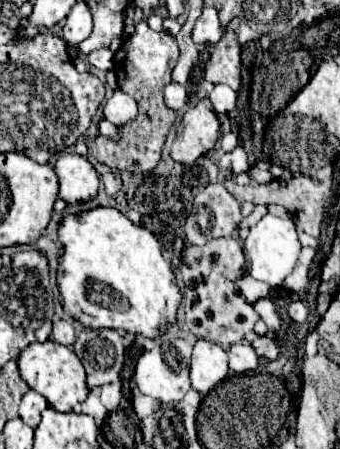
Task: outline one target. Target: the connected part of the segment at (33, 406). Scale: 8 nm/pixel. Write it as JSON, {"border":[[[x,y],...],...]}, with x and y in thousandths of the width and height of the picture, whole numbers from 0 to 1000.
{"border":[[[82,869],[76,882],[65,886],[65,900],[59,900],[59,931],[65,931],[82,949],[106,953],[106,949],[118,944],[118,918],[124,918],[135,904],[141,904],[141,895],[135,895],[129,882],[118,882],[106,869]]]}

